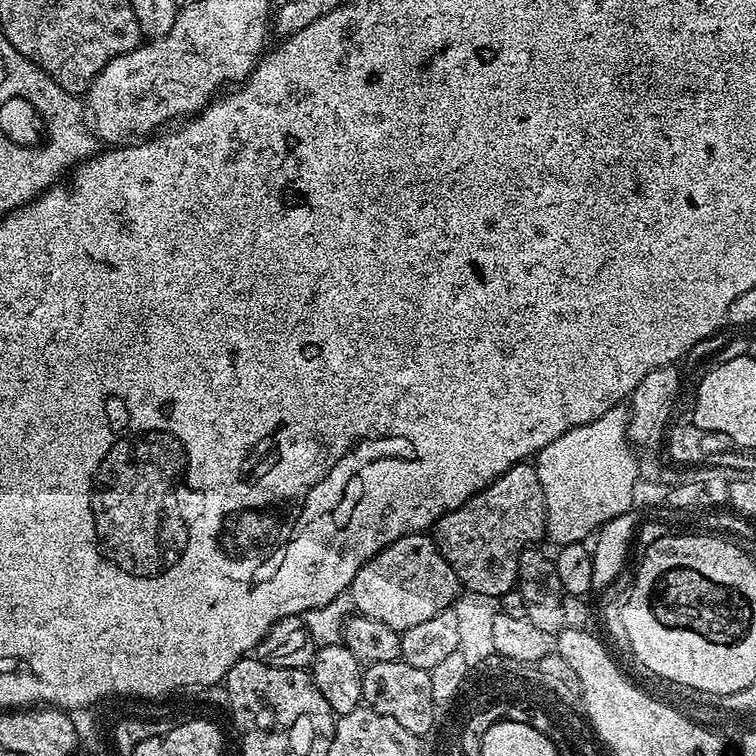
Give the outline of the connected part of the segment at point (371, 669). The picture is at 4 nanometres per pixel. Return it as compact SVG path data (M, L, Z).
M405 660L367 665L362 678L362 694L363 703L367 707L386 718L394 718L394 722L410 730L410 734L425 736L437 727L430 691L430 674L426 670L418 670L418 666L410 666Z

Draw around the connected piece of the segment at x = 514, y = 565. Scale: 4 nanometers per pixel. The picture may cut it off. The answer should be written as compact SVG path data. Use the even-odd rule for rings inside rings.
M531 463L516 464L490 486L486 486L478 494L471 496L466 503L454 511L447 512L434 525L434 539L438 550L450 562L454 574L460 579L467 591L478 594L505 596L513 591L518 584L518 558L522 550L536 546L546 536L546 517L544 515L544 495L542 482L538 482L538 474Z

